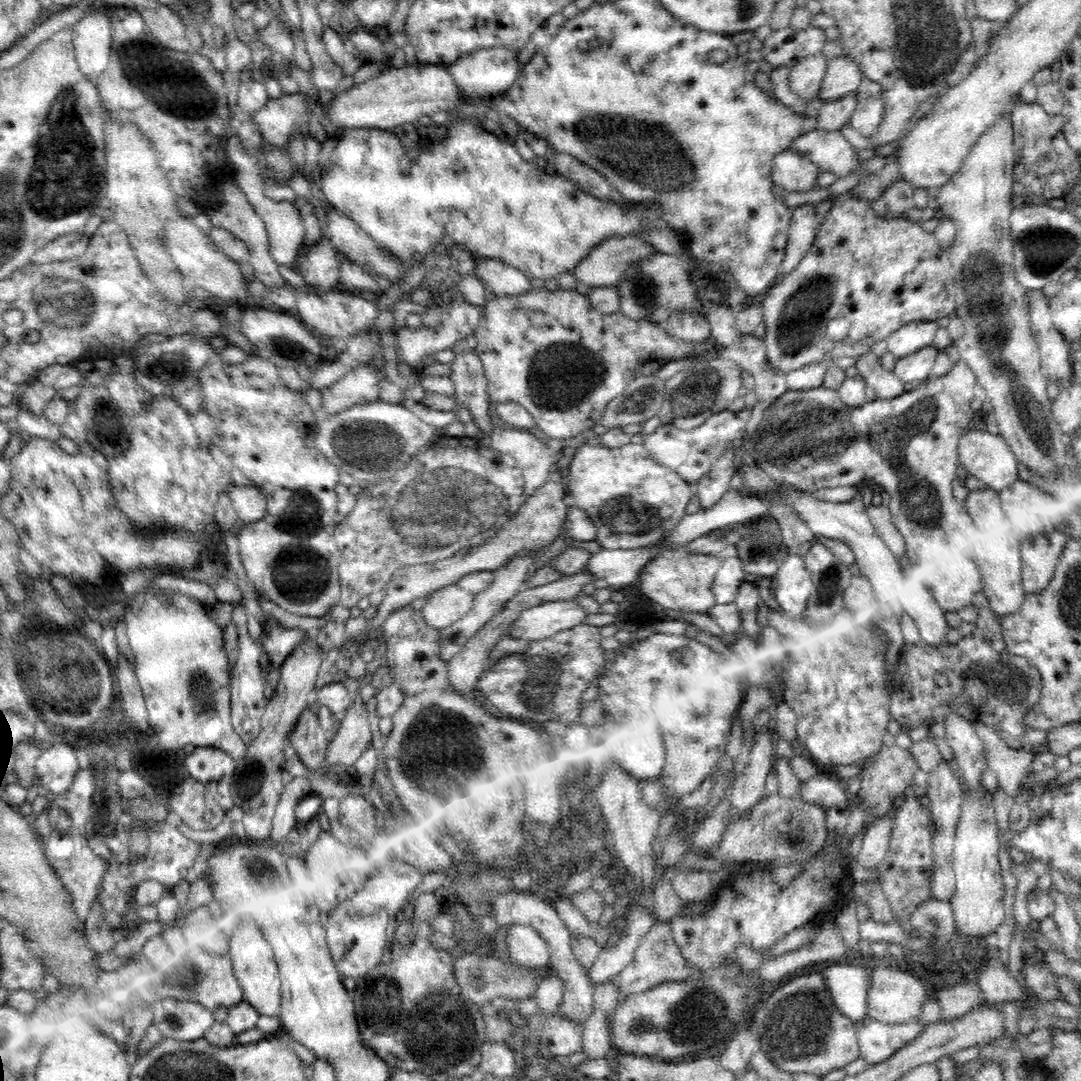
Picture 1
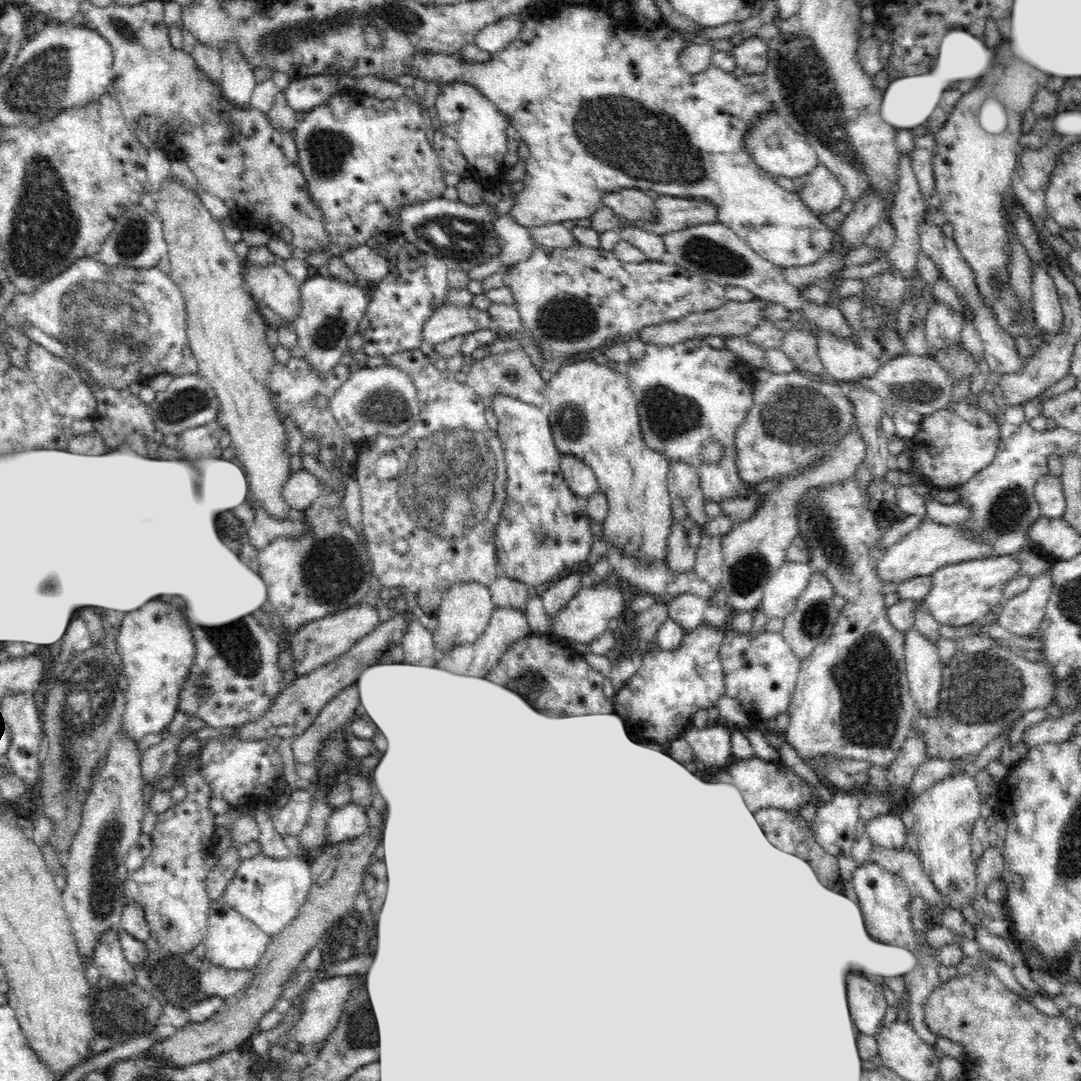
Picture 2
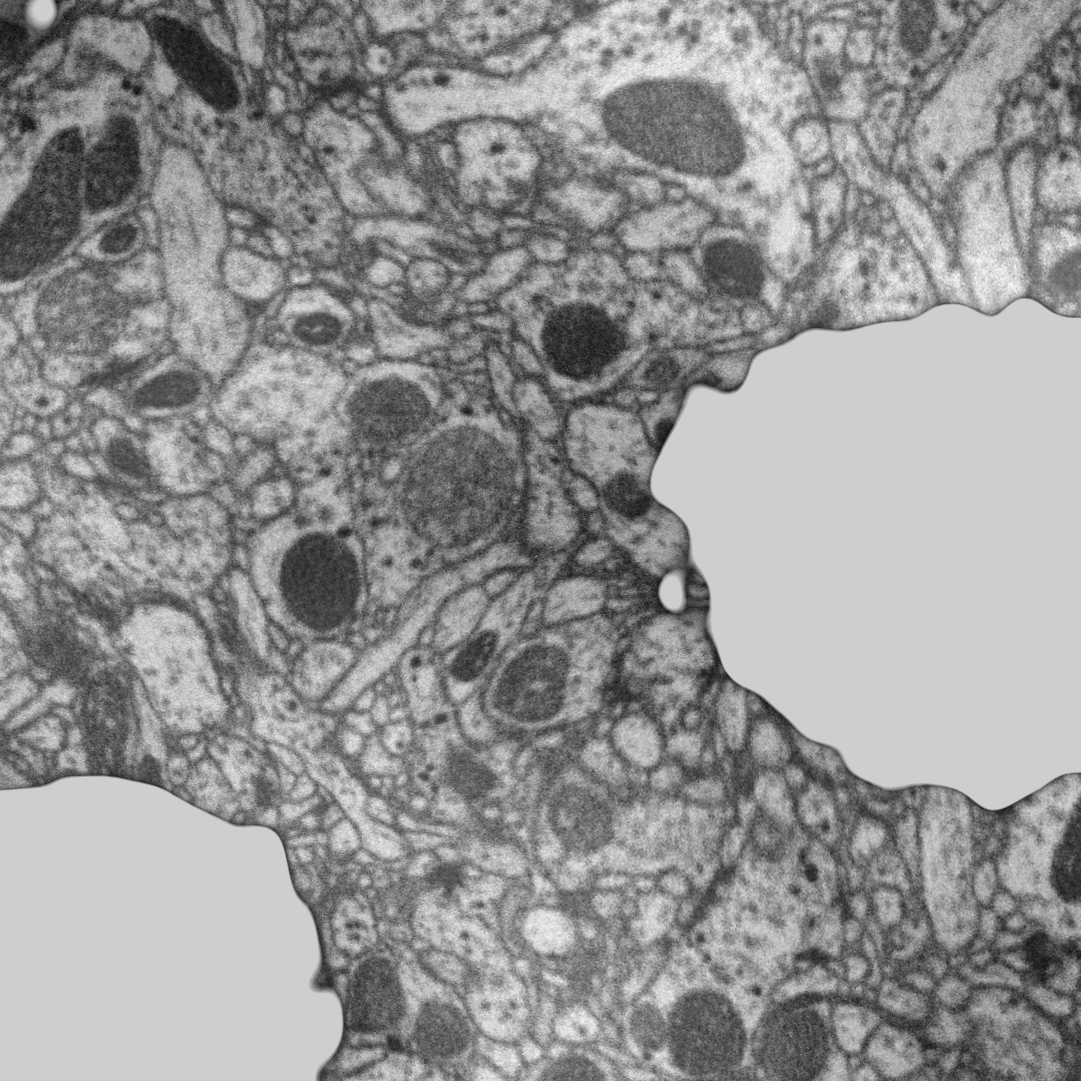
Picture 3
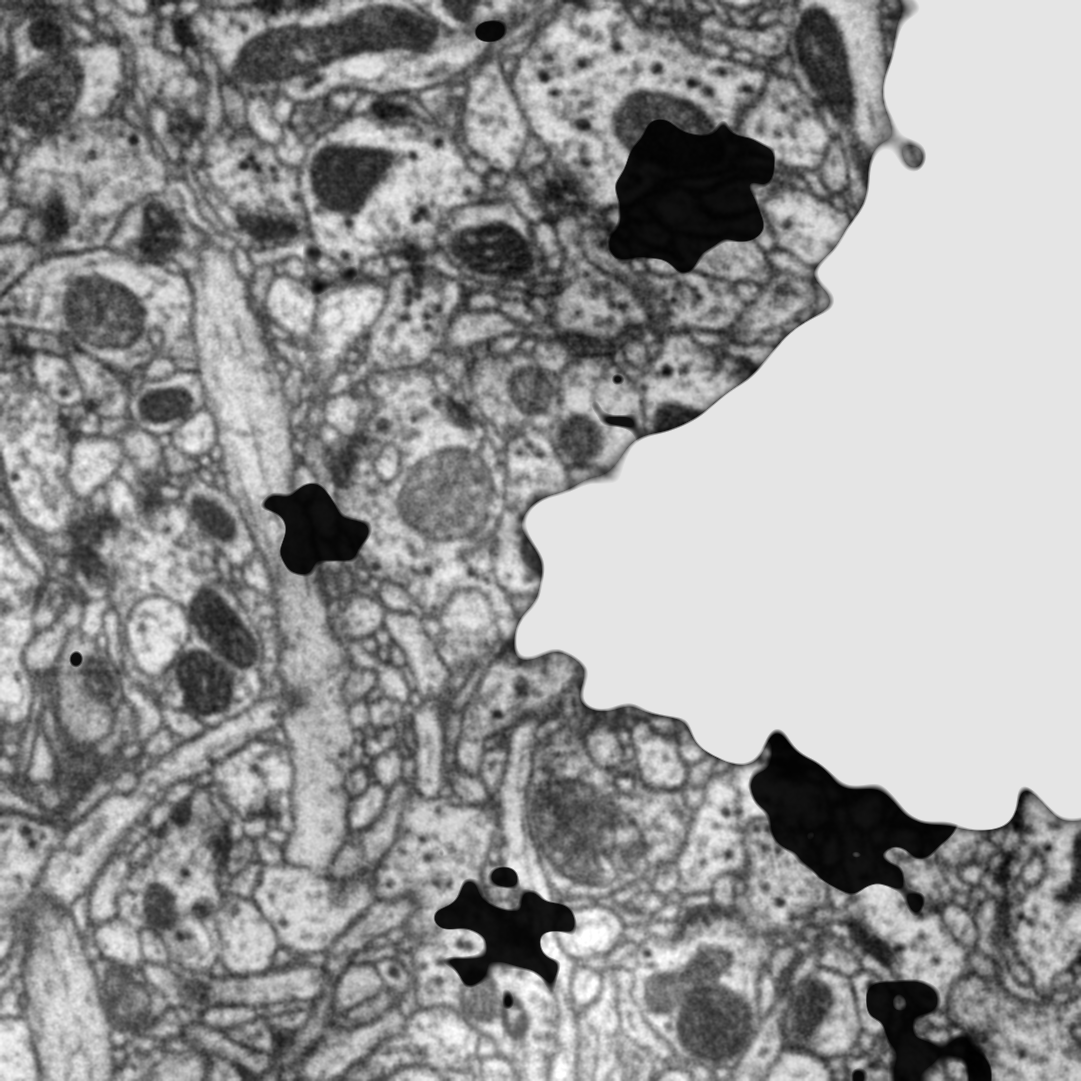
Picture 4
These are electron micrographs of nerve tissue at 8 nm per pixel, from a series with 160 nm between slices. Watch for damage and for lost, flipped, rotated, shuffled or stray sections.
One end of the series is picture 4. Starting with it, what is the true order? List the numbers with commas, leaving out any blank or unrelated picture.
4, 2, 3, 1

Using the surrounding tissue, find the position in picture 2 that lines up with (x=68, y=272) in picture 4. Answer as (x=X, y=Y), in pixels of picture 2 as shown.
(x=65, y=281)

